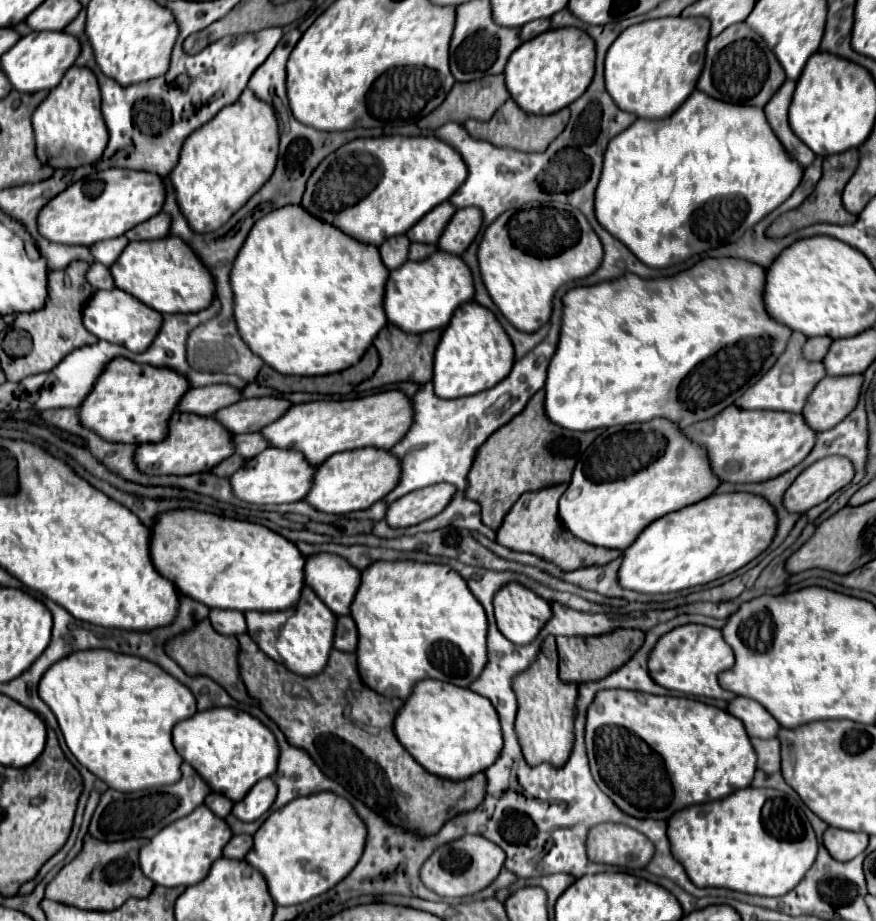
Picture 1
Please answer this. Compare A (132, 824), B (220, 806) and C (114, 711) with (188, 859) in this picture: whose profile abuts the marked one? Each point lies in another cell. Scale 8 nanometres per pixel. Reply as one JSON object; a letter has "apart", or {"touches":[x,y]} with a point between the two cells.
{"A":{"touches":[174,821]},"B":{"touches":[213,812]},"C":"apart"}

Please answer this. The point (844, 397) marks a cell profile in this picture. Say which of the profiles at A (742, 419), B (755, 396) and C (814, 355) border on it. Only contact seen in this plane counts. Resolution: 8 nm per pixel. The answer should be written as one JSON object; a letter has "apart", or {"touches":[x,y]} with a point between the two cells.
{"A":{"touches":[807,424]},"B":{"touches":[810,391]},"C":"apart"}

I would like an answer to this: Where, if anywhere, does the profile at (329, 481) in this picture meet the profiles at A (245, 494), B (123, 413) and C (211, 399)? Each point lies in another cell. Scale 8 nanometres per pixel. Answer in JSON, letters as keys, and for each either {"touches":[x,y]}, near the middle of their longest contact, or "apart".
{"A":{"touches":[311,483]},"B":"apart","C":"apart"}

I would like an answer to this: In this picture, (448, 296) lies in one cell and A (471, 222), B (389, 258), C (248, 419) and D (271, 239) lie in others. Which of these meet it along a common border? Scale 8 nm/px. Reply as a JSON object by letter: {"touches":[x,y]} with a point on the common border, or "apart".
{"A":{"touches":[449,253]},"B":{"touches":[398,266]},"C":"apart","D":{"touches":[383,298]}}

